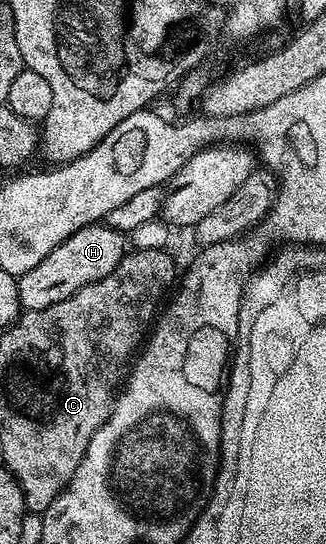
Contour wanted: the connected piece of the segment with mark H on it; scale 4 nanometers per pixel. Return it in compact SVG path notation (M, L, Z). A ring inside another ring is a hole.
M105 224L84 226L74 235L68 236L62 244L53 248L36 268L18 278L23 311L60 304L60 300L68 300L68 296L80 292L80 288L104 280L104 276L111 274L120 264L122 257L128 253L126 238L123 231L113 230Z

